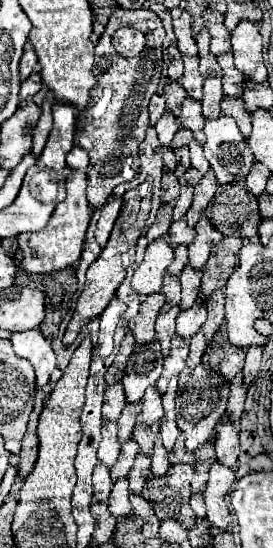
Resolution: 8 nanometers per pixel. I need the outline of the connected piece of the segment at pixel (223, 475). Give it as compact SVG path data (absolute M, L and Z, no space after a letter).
M215 462L209 470L209 482L203 492L205 496L205 508L207 508L207 520L215 524L217 528L225 530L231 522L231 512L227 506L227 494L237 480L235 472L229 466L223 466Z

